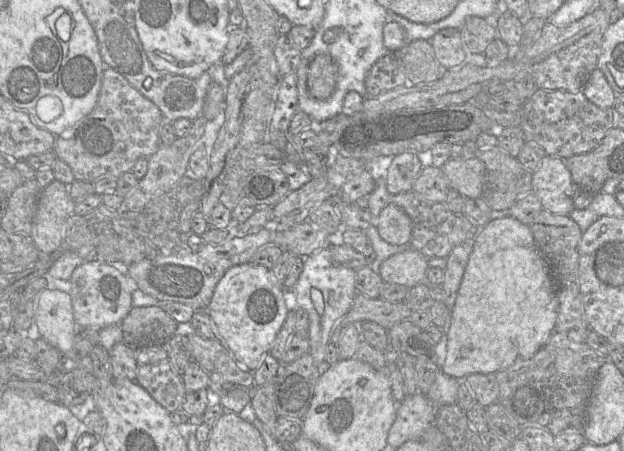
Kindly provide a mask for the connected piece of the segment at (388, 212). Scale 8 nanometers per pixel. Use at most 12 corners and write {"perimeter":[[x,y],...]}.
{"perimeter":[[388,204],[377,231],[384,241],[411,241],[412,222],[403,209]]}

